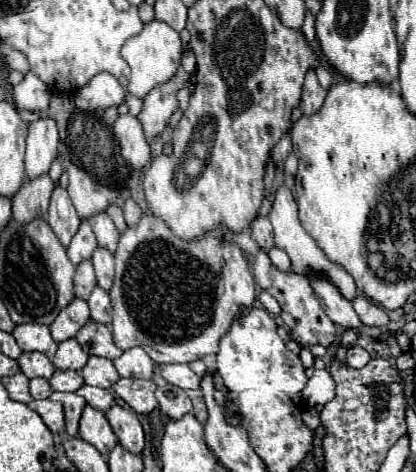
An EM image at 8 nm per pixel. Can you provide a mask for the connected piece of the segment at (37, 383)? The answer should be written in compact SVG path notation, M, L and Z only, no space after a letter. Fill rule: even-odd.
M33 378L29 386L31 386L31 396L33 398L49 398L51 392L53 392L45 378Z

